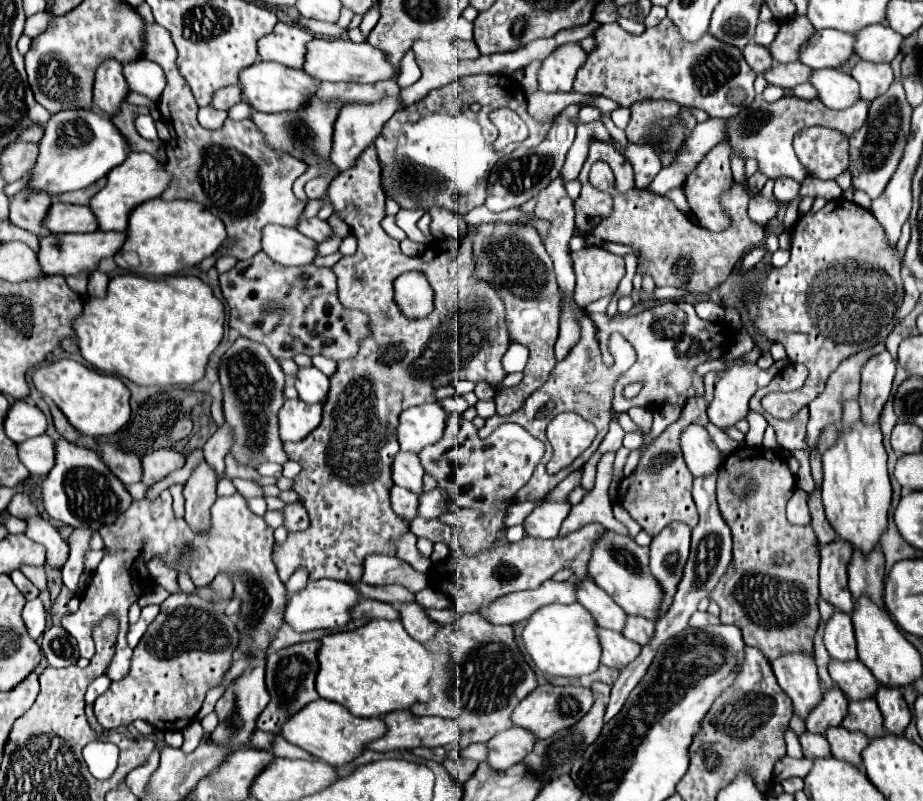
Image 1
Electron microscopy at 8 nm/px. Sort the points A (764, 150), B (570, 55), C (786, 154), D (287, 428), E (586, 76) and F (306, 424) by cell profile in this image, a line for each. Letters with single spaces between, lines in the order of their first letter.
A C
B
D F
E

